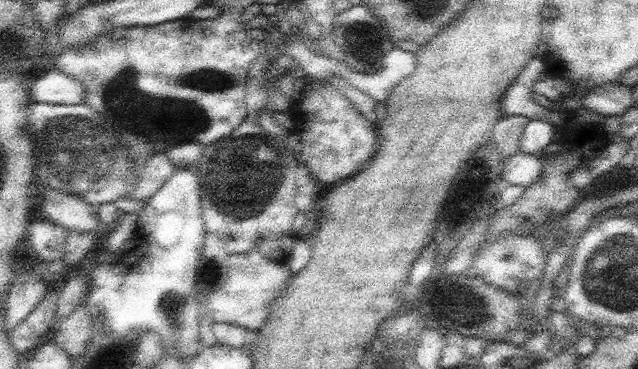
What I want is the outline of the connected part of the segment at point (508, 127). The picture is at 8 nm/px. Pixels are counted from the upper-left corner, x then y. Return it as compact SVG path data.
M520 115L503 118L495 124L492 138L495 146L499 148L502 165L505 164L505 160L509 160L509 156L520 150L520 140L529 122L525 116Z

